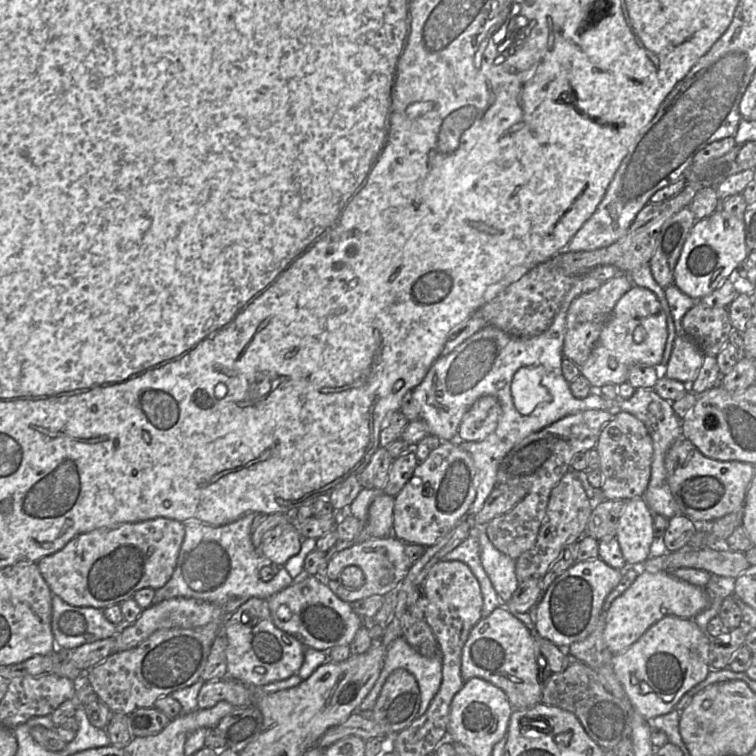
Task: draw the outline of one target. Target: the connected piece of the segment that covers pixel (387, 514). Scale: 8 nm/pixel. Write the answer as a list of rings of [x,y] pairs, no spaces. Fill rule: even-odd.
[[[385,493],[377,495],[369,506],[368,518],[363,523],[360,533],[352,541],[337,541],[326,552],[326,561],[328,562],[337,552],[354,544],[392,535],[394,498]]]

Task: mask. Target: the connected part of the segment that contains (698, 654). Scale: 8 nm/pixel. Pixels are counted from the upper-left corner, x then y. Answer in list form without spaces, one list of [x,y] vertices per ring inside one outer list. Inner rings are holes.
[[[666,616],[653,624],[635,643],[633,643],[625,651],[614,654],[612,662],[614,671],[622,683],[627,696],[633,706],[633,708],[646,720],[652,720],[657,716],[669,713],[675,705],[679,702],[682,696],[688,692],[692,687],[702,682],[711,670],[709,665],[709,648],[710,648],[710,637],[706,631],[700,629],[694,619],[684,619],[677,616]]]

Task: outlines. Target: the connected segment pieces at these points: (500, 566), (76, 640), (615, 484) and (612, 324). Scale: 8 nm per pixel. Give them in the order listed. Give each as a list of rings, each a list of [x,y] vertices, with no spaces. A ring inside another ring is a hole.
[[[484,528],[477,529],[482,566],[503,604],[507,603],[519,585],[515,561],[499,551],[489,540]]]
[[[52,595],[51,629],[60,651],[72,651],[87,643],[115,637],[121,627],[108,621],[101,609],[72,606]]]
[[[624,411],[613,413],[611,420],[601,430],[595,450],[600,459],[600,490],[604,499],[629,500],[643,497],[651,475],[653,444],[647,428],[640,420]]]
[[[633,285],[615,305],[587,361],[580,367],[580,374],[589,381],[593,390],[600,389],[607,384],[619,386],[627,382],[628,372],[633,366],[647,365],[655,367],[660,364],[666,340],[666,316],[659,300],[649,289]]]

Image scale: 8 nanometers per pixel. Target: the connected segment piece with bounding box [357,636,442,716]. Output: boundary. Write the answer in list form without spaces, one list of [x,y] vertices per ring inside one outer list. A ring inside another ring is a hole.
[[[403,636],[395,639],[394,642],[389,647],[387,647],[384,665],[379,674],[379,677],[377,678],[371,690],[360,703],[357,709],[358,711],[373,709],[387,677],[391,674],[392,671],[398,668],[403,668],[409,671],[415,677],[418,683],[420,690],[420,707],[417,716],[421,716],[426,712],[431,700],[439,690],[442,681],[442,655],[440,648],[439,653],[433,657],[425,657],[418,653],[412,646],[410,646]]]

